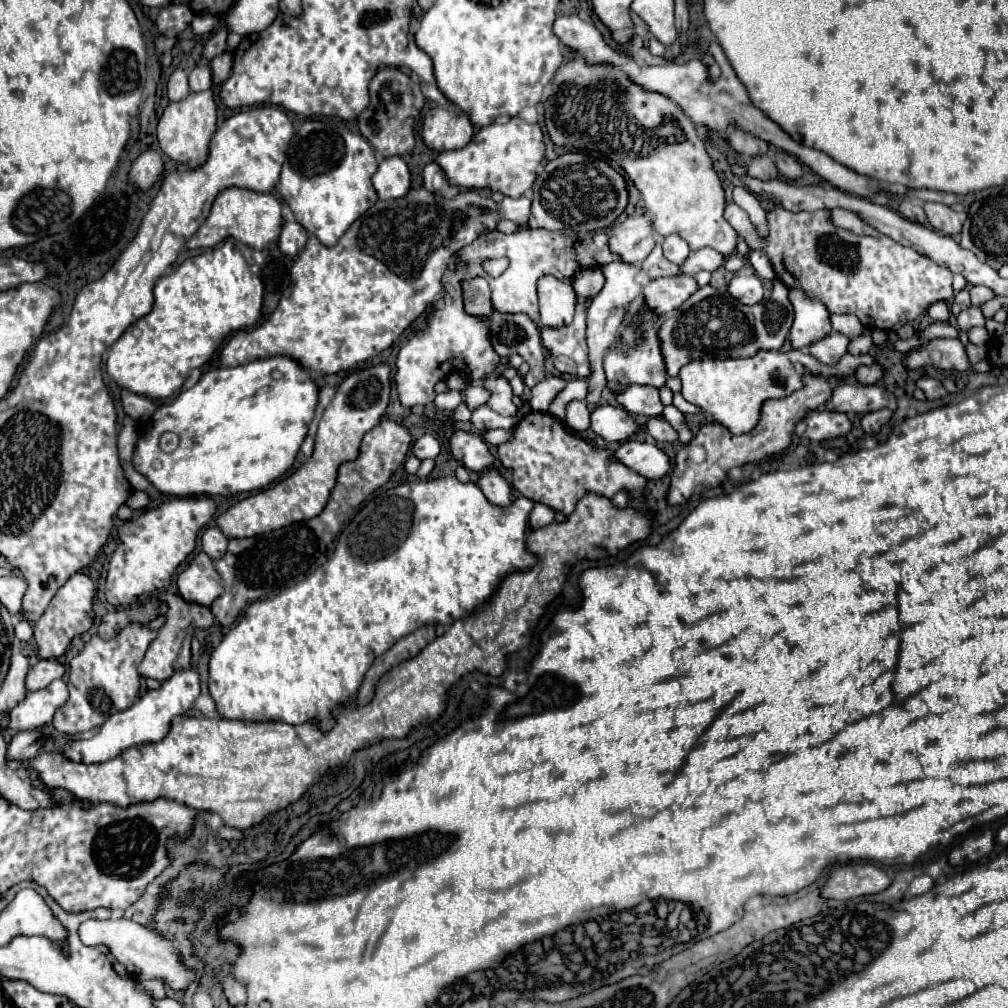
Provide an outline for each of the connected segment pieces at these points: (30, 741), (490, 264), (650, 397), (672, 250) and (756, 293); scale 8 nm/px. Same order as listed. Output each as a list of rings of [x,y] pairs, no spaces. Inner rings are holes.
[[[32,730],[32,732],[18,732],[10,746],[8,746],[8,756],[12,760],[20,760],[20,762],[28,762],[32,760],[44,742],[44,734],[40,730]]]
[[[488,260],[484,264],[484,270],[490,274],[490,276],[500,276],[508,266],[508,260]]]
[[[630,384],[622,394],[616,396],[616,400],[632,414],[638,416],[660,416],[662,414],[662,402],[658,396],[658,388],[648,388],[648,386],[634,386]]]
[[[674,234],[664,238],[662,248],[664,248],[664,256],[674,264],[684,264],[684,260],[690,256],[688,244],[680,236],[674,236]]]
[[[738,274],[732,278],[732,282],[728,284],[728,292],[740,300],[742,304],[758,304],[760,300],[764,300],[764,286],[762,280],[758,276],[746,276],[746,274]]]

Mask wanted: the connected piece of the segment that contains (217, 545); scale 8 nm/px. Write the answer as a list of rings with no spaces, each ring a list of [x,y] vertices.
[[[210,526],[204,530],[202,534],[202,550],[212,558],[212,560],[220,560],[220,556],[224,556],[228,546],[228,538],[222,534],[222,530],[218,526]]]

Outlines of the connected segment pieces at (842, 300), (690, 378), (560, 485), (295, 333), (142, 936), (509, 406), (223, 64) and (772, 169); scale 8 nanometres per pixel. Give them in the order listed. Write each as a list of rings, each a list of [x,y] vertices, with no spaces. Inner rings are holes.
[[[730,202],[730,204],[726,204],[726,208],[724,208],[724,218],[732,224],[732,228],[738,232],[738,236],[742,236],[742,238],[748,242],[750,248],[754,248],[754,250],[760,248],[760,250],[766,252],[766,256],[770,258],[770,262],[772,262],[772,266],[774,266],[776,276],[778,276],[778,278],[780,278],[788,288],[802,288],[808,296],[822,300],[822,302],[826,304],[826,308],[828,308],[832,314],[854,314],[854,316],[862,322],[862,326],[868,328],[868,330],[892,330],[892,328],[896,328],[896,326],[902,324],[902,322],[912,322],[912,320],[916,320],[918,316],[922,316],[922,314],[928,310],[930,304],[934,304],[934,302],[938,302],[938,300],[950,300],[950,298],[954,296],[954,292],[952,292],[952,272],[950,272],[948,268],[938,266],[934,260],[928,260],[926,256],[918,254],[918,252],[912,250],[912,248],[906,248],[906,246],[894,242],[894,240],[888,238],[888,236],[880,236],[880,238],[874,238],[874,236],[856,236],[856,234],[852,234],[852,232],[848,232],[848,230],[836,228],[834,224],[830,224],[828,216],[830,216],[828,210],[818,210],[818,212],[798,212],[798,214],[794,214],[794,212],[788,212],[788,210],[780,208],[780,206],[774,206],[774,210],[768,212],[770,236],[768,236],[768,240],[764,242],[764,240],[756,234],[754,226],[752,226],[752,222],[750,222],[750,218],[748,218],[748,214],[746,214],[742,208],[738,208],[736,202]]]
[[[802,350],[790,352],[758,352],[754,358],[744,360],[700,360],[686,364],[678,378],[682,380],[682,396],[696,404],[702,412],[710,414],[718,424],[726,426],[732,434],[750,432],[760,420],[760,408],[770,398],[784,398],[802,388],[802,376],[830,376],[844,374],[848,378],[854,376],[854,368],[860,364],[872,364],[872,356],[850,356],[846,354],[836,366],[820,364],[814,356]]]
[[[530,412],[514,428],[514,440],[498,446],[500,462],[504,468],[512,470],[514,488],[530,498],[532,502],[542,502],[554,512],[570,516],[576,502],[588,492],[612,498],[616,492],[626,490],[630,498],[640,498],[646,494],[648,480],[630,472],[624,464],[612,458],[612,450],[592,448],[588,442],[578,438],[574,432],[566,432],[566,426],[550,414]]]
[[[418,188],[400,200],[378,200],[348,228],[348,232],[344,232],[336,246],[326,248],[316,236],[308,236],[304,250],[298,254],[290,270],[290,286],[282,294],[276,310],[256,328],[234,332],[220,352],[220,364],[238,366],[258,358],[284,354],[292,356],[312,372],[334,374],[374,358],[390,348],[428,306],[442,300],[444,288],[440,280],[454,252],[476,240],[480,234],[496,230],[498,220],[512,220],[516,226],[526,226],[528,216],[530,200],[526,196],[504,198],[496,204],[492,198],[482,198],[476,190],[462,190],[456,198],[446,200],[434,192]]]
[[[120,918],[120,920],[86,920],[78,928],[80,942],[84,946],[96,946],[96,944],[106,944],[110,952],[126,966],[130,974],[136,974],[136,980],[162,980],[168,984],[172,990],[186,990],[194,982],[194,970],[188,968],[182,958],[180,950],[154,930],[148,930],[146,926],[140,926],[132,920]]]
[[[486,378],[484,386],[492,392],[488,406],[502,416],[516,416],[518,408],[512,404],[512,388],[506,378]]]
[[[224,52],[224,54],[216,56],[212,60],[212,70],[216,70],[214,72],[214,82],[218,82],[218,84],[224,82],[230,76],[230,70],[232,70],[232,54]]]
[[[756,156],[748,164],[748,176],[758,180],[774,180],[778,178],[778,170],[768,156]]]

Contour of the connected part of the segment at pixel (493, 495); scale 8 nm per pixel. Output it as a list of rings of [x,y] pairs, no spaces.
[[[484,470],[480,474],[480,480],[478,480],[478,486],[480,490],[484,492],[486,500],[490,504],[496,504],[496,506],[508,506],[512,502],[512,490],[508,486],[508,482],[498,474],[498,470]]]

